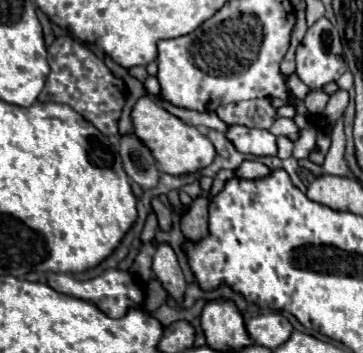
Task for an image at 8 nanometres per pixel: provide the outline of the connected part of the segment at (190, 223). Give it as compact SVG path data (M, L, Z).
M198 197L190 205L190 211L182 217L182 233L186 241L198 243L208 235L208 197Z

